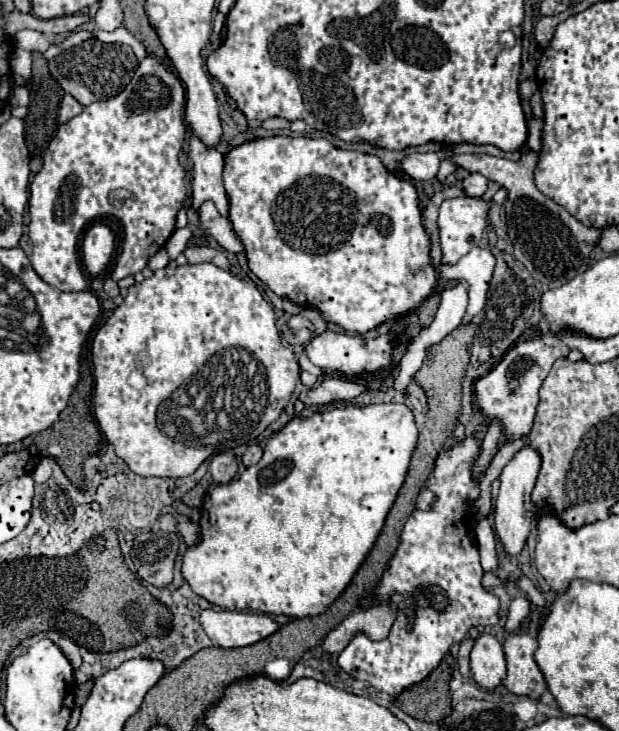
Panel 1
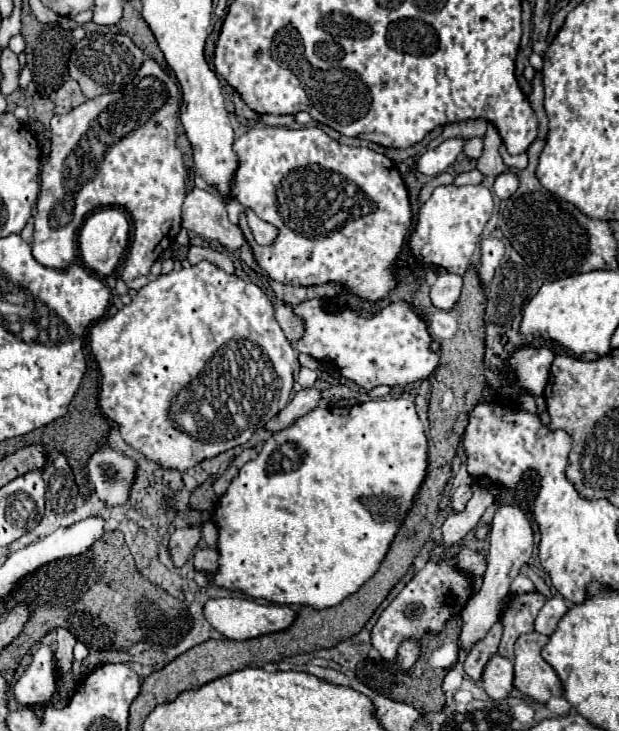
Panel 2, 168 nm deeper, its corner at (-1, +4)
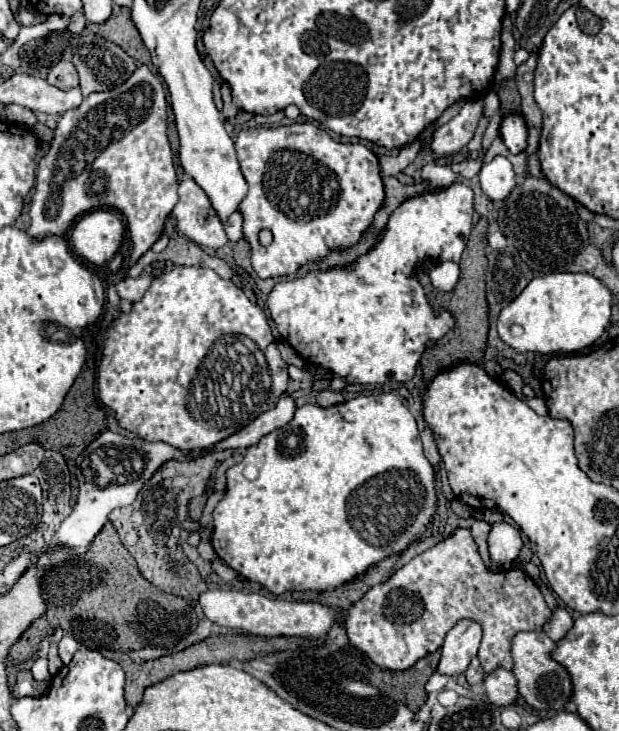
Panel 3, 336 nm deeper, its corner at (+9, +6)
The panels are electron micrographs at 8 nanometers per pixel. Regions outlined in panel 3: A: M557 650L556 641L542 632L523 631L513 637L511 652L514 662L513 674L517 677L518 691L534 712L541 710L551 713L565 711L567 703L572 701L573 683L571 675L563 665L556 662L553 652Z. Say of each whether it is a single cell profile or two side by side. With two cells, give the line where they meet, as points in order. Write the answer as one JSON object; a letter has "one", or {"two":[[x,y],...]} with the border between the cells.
{"A":"one"}

